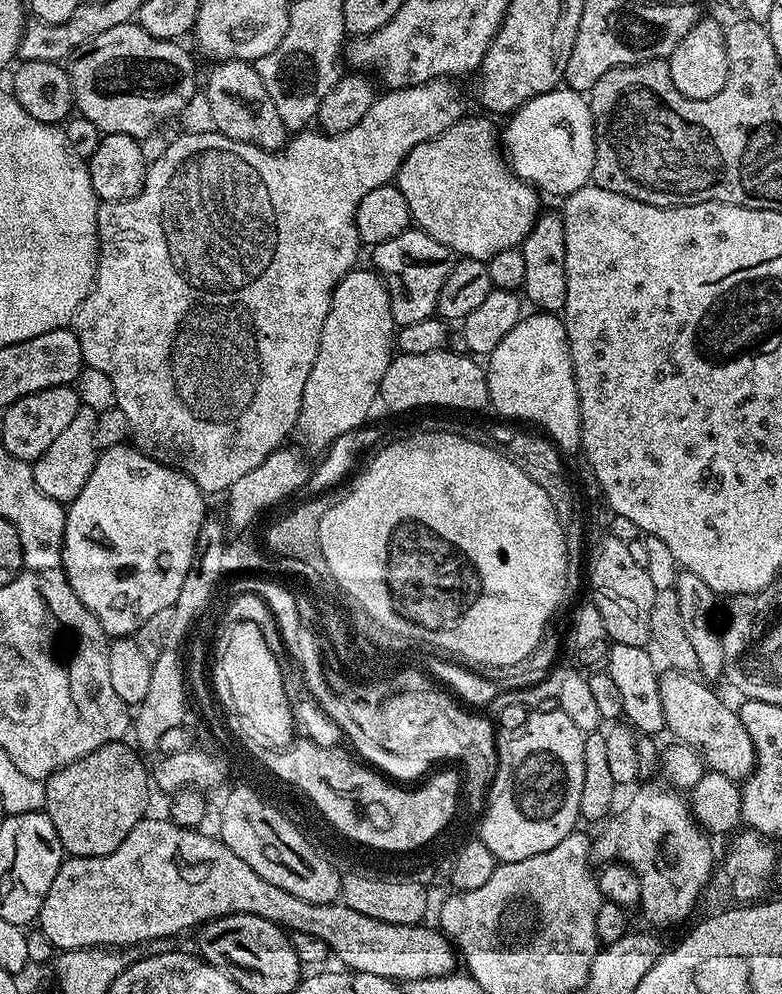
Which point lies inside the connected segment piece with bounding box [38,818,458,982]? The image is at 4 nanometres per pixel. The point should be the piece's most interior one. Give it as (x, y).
(164, 878)

